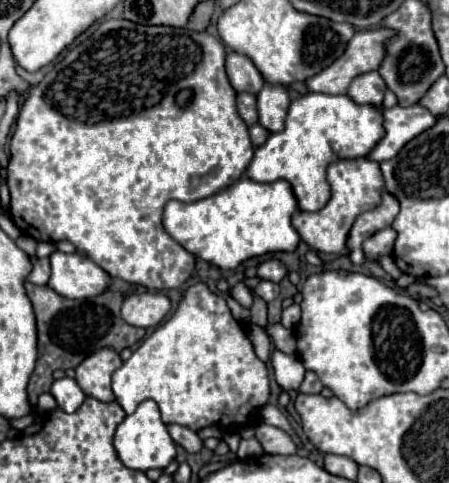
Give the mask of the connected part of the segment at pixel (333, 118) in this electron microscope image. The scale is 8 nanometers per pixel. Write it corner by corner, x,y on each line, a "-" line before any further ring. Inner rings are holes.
307,93
295,99
289,105
289,113
285,119
285,129
279,133
271,133
269,139
255,149
255,155
247,167
247,177
253,181
277,181
285,179
291,183
293,193
297,197
301,211
319,211
331,197
331,187
327,185
327,167
341,159
365,157
375,143
383,137
383,115
373,105
355,105
347,95
325,95
325,93

